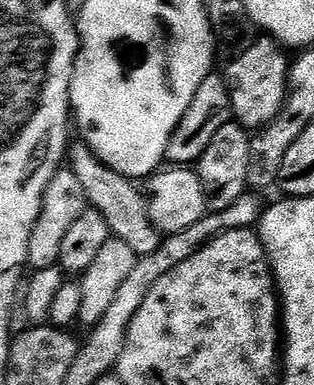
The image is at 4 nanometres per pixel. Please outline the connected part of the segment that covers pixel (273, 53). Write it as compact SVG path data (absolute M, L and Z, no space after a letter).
M268 34L258 35L254 44L249 44L229 64L227 83L233 107L232 119L246 130L260 130L281 113L285 93L289 90L290 57L286 49Z

